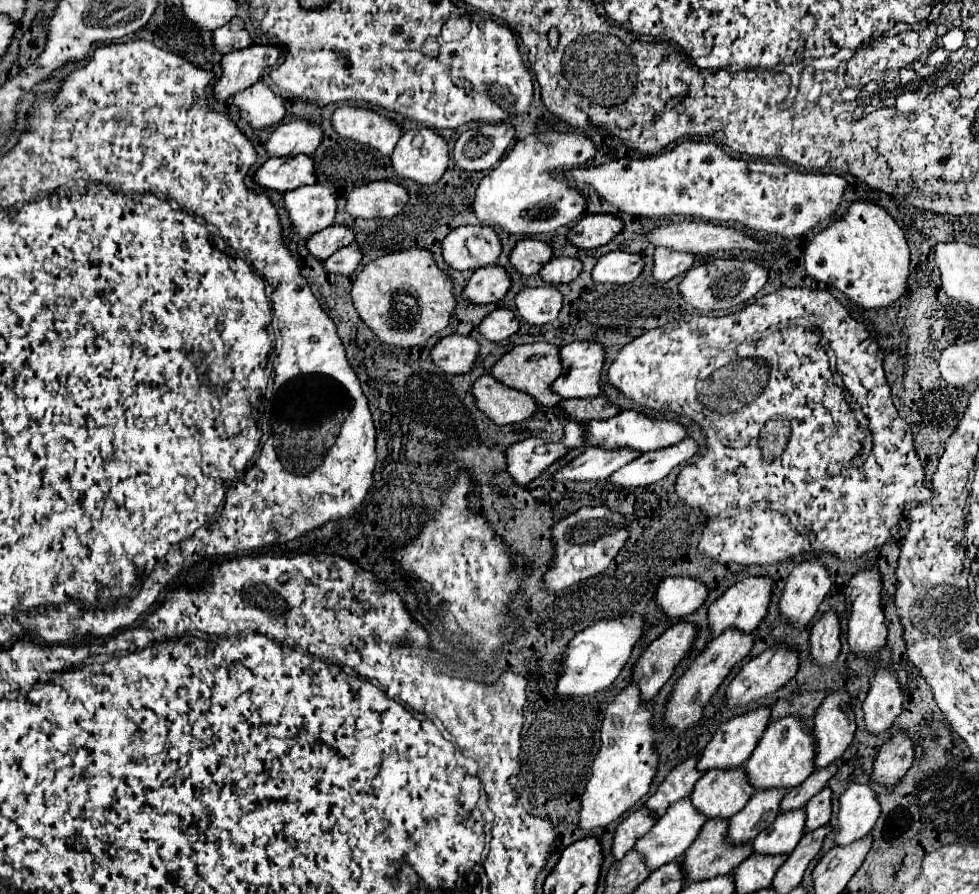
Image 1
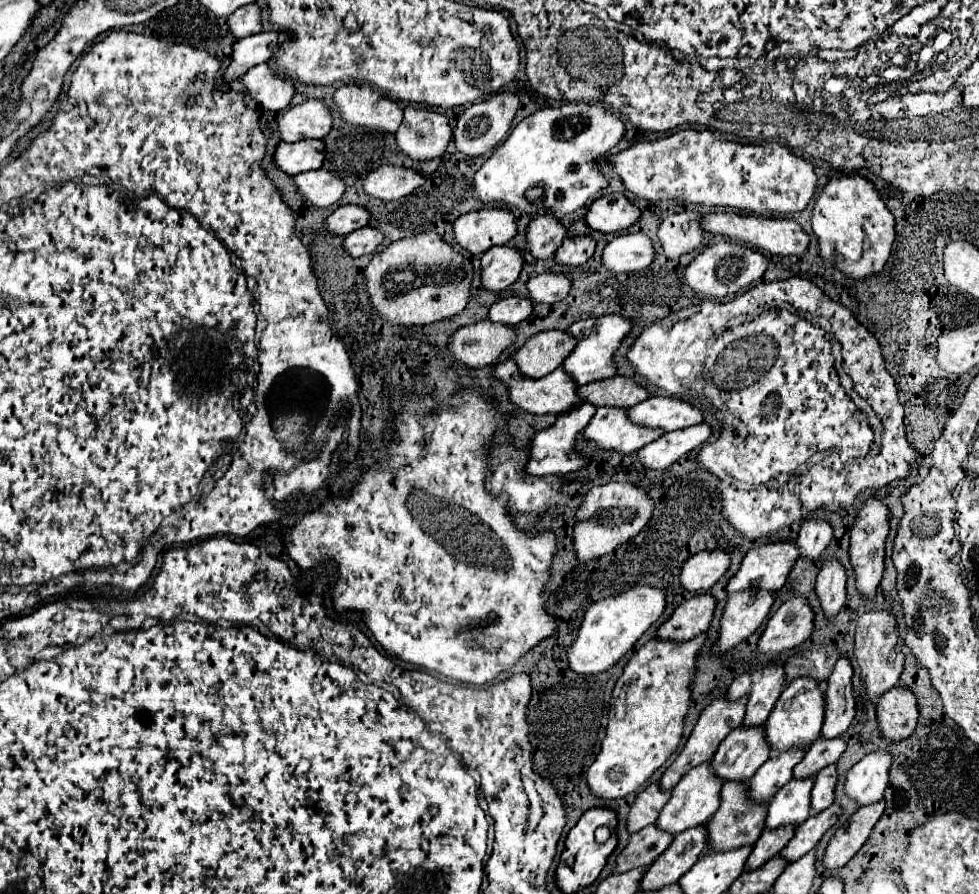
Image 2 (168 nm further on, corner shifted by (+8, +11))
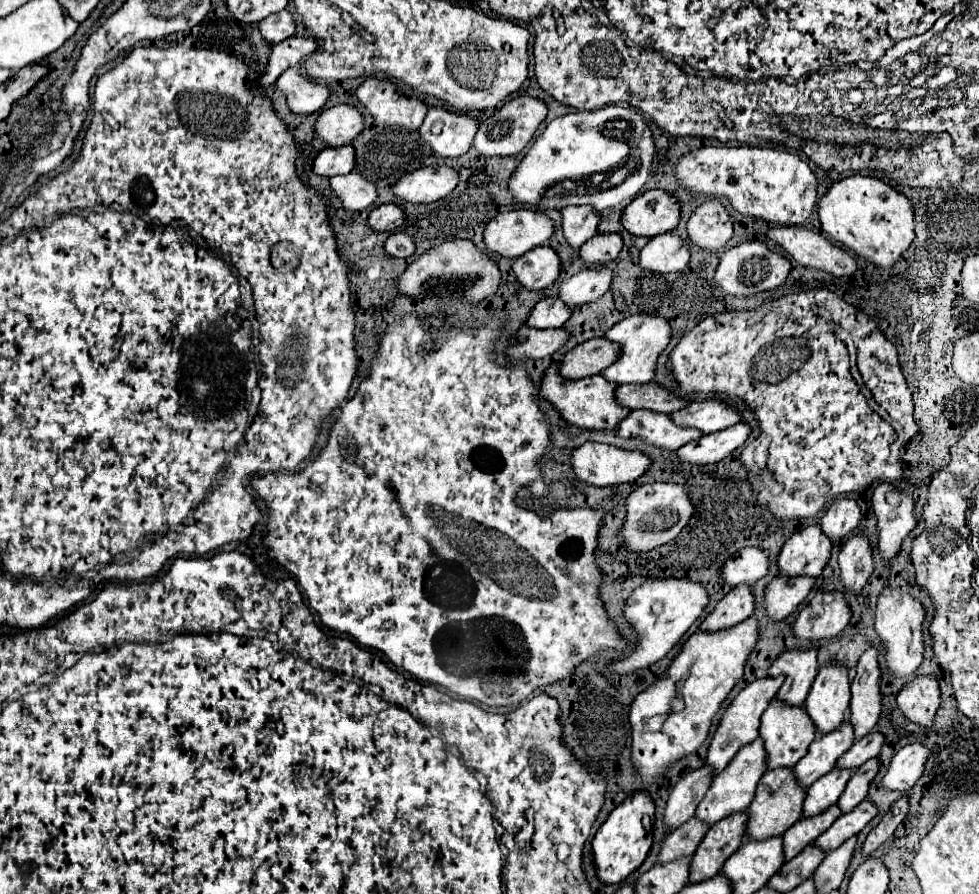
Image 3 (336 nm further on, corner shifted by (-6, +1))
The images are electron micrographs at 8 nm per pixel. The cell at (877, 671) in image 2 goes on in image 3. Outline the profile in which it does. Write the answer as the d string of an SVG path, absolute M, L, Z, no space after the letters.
M883 588L877 600L875 612L875 630L885 644L887 650L887 666L895 676L909 676L915 674L923 660L923 620L925 620L925 606L911 596L909 592Z

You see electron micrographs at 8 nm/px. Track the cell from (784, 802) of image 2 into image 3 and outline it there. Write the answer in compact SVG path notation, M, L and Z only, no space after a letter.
M833 768L827 776L821 776L817 782L813 782L807 788L803 816L815 816L815 814L821 814L823 810L827 810L829 806L833 806L841 798L853 772L855 770Z

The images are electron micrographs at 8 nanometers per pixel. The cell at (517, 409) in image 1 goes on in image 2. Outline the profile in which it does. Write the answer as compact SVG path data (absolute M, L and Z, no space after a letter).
M505 360L493 366L493 378L497 378L499 382L503 382L507 386L507 394L509 394L509 402L529 414L561 414L569 408L573 408L575 404L581 402L579 396L575 396L577 384L573 384L573 380L569 380L569 376L565 376L565 372L561 368L557 368L553 374L545 376L545 378L527 378L523 376L513 360Z

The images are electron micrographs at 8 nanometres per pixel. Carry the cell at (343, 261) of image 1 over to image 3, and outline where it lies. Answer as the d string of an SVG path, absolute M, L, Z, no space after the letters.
M395 232L385 242L385 250L387 250L387 254L391 254L395 258L409 258L409 256L415 254L417 246L415 246L415 240L409 234Z

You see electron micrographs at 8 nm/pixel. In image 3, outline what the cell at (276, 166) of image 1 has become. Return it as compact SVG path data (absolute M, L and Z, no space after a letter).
M353 146L325 148L313 162L313 172L321 176L349 174L353 168L355 168L355 148Z

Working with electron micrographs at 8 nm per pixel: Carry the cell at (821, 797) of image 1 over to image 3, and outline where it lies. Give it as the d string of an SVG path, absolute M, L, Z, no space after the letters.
M871 758L869 762L859 766L859 770L851 776L843 796L837 802L843 812L851 812L859 802L863 802L867 798L869 784L877 776L877 772L879 772L879 758Z

